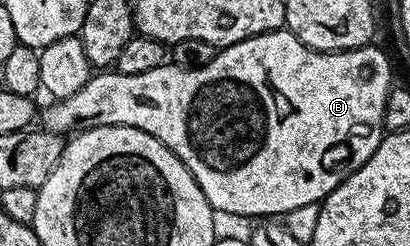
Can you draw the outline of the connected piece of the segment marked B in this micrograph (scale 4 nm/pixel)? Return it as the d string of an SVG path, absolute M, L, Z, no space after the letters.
M281 28L271 30L269 34L259 34L253 38L235 42L217 49L215 53L216 55L209 62L204 62L201 66L188 67L165 64L154 68L151 72L138 72L137 74L93 73L88 82L82 84L82 88L78 88L78 92L74 92L74 96L53 101L48 104L52 106L46 107L45 110L43 107L43 129L52 130L55 134L67 135L68 130L79 132L93 126L138 128L142 132L154 136L162 144L166 144L166 148L170 148L170 152L174 152L174 156L178 156L178 160L182 160L182 164L186 164L190 176L194 176L198 188L202 188L202 192L213 211L219 212L221 215L223 215L222 213L237 214L240 218L252 218L251 220L264 220L269 216L283 216L289 214L294 208L302 208L302 204L323 202L325 196L334 192L334 188L338 188L338 184L342 181L341 174L324 172L324 157L327 156L328 152L343 141L348 142L352 139L360 141L360 146L364 149L363 153L369 155L376 151L378 144L384 139L386 133L384 113L388 103L388 93L392 90L394 79L392 79L391 60L376 47L376 44L359 46L357 50L337 50L335 52L312 50L306 44L299 42L287 29Z

